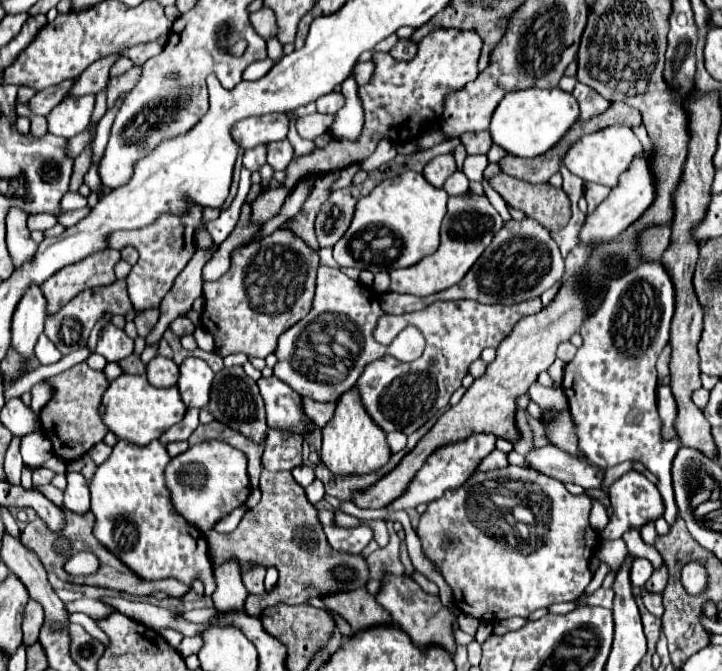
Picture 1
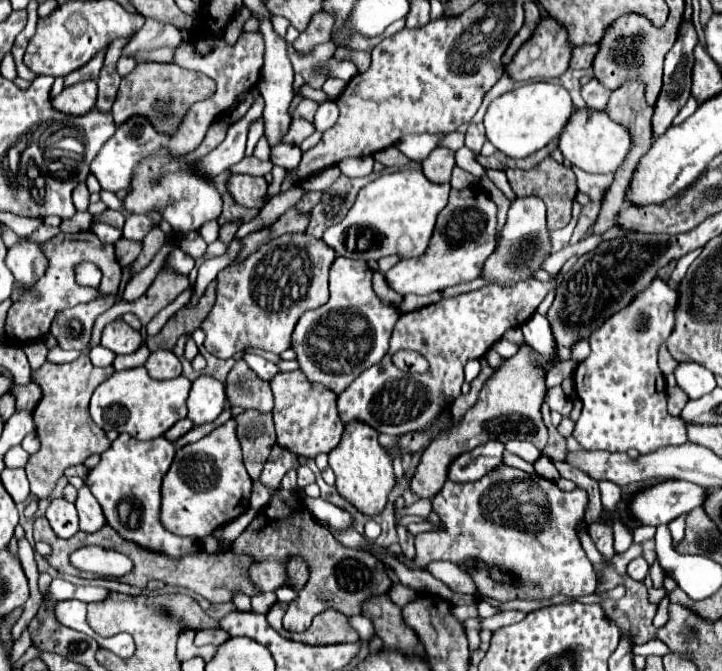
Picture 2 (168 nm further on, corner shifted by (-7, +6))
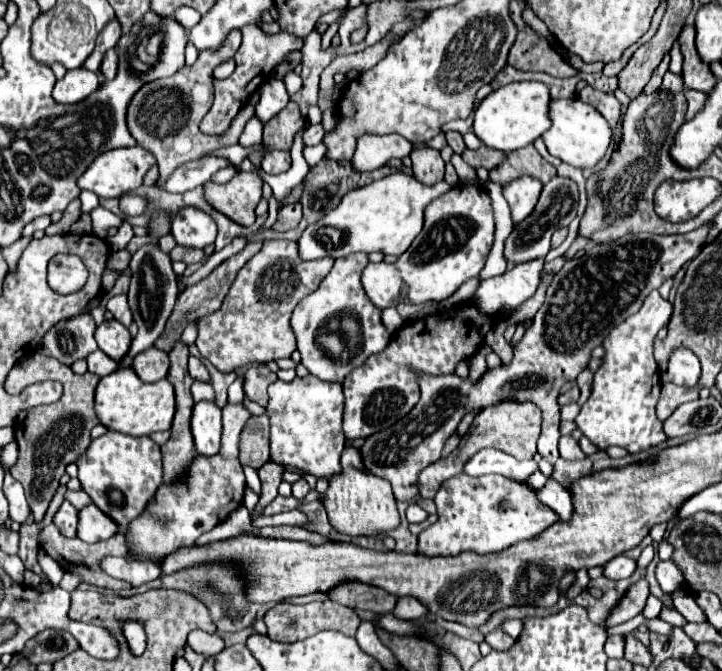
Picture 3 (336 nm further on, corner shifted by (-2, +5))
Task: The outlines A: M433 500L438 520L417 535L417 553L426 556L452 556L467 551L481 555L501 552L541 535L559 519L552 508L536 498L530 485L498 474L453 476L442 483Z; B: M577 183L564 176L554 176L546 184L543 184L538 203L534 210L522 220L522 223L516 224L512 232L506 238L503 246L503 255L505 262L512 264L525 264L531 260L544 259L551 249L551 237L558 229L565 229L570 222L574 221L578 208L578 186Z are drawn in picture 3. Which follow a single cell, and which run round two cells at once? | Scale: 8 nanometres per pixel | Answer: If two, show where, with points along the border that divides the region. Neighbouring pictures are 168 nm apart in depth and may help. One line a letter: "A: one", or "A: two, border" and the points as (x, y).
A: one
B: one

